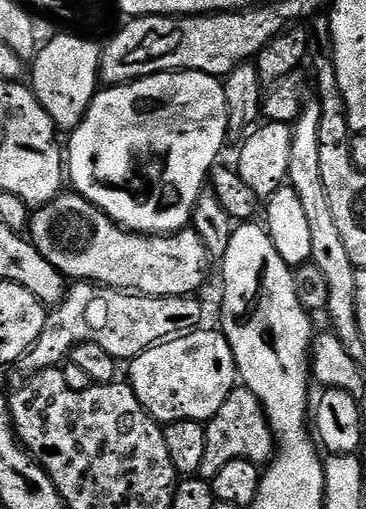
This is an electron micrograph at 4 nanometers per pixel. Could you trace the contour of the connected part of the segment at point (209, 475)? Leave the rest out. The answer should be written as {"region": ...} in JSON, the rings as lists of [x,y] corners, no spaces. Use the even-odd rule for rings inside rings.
{"region":[[[235,388],[224,400],[220,412],[205,423],[208,445],[204,448],[204,464],[200,464],[198,474],[207,480],[213,480],[216,472],[232,460],[248,460],[266,464],[276,454],[276,434],[270,429],[268,415],[262,410],[262,400],[254,395],[253,390]]]}

